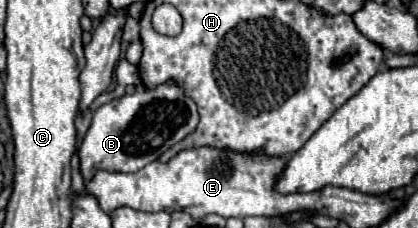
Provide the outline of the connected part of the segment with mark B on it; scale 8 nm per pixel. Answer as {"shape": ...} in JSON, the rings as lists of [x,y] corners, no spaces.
{"shape":[[[169,80],[153,90],[139,84],[133,94],[123,94],[93,112],[91,126],[79,148],[81,174],[89,180],[97,170],[137,172],[149,162],[159,160],[163,152],[193,134],[197,122],[197,104],[185,94],[185,90],[181,90],[181,86],[177,86],[177,82]]]}

